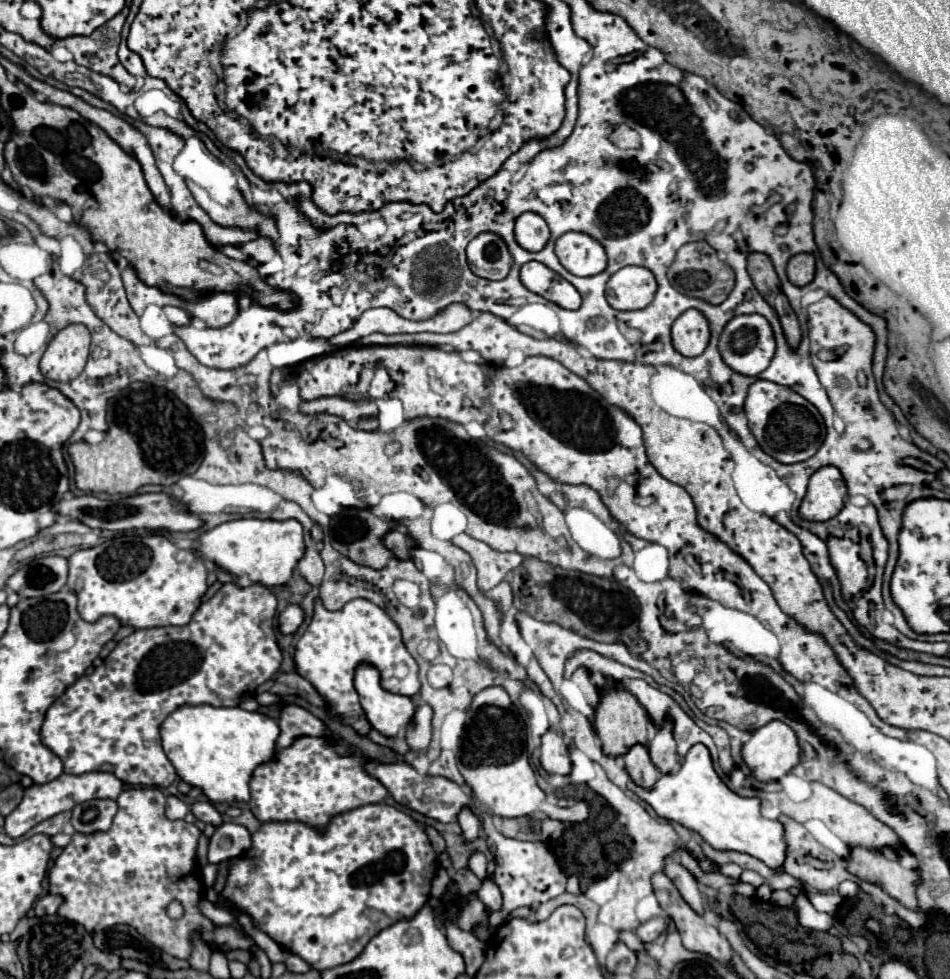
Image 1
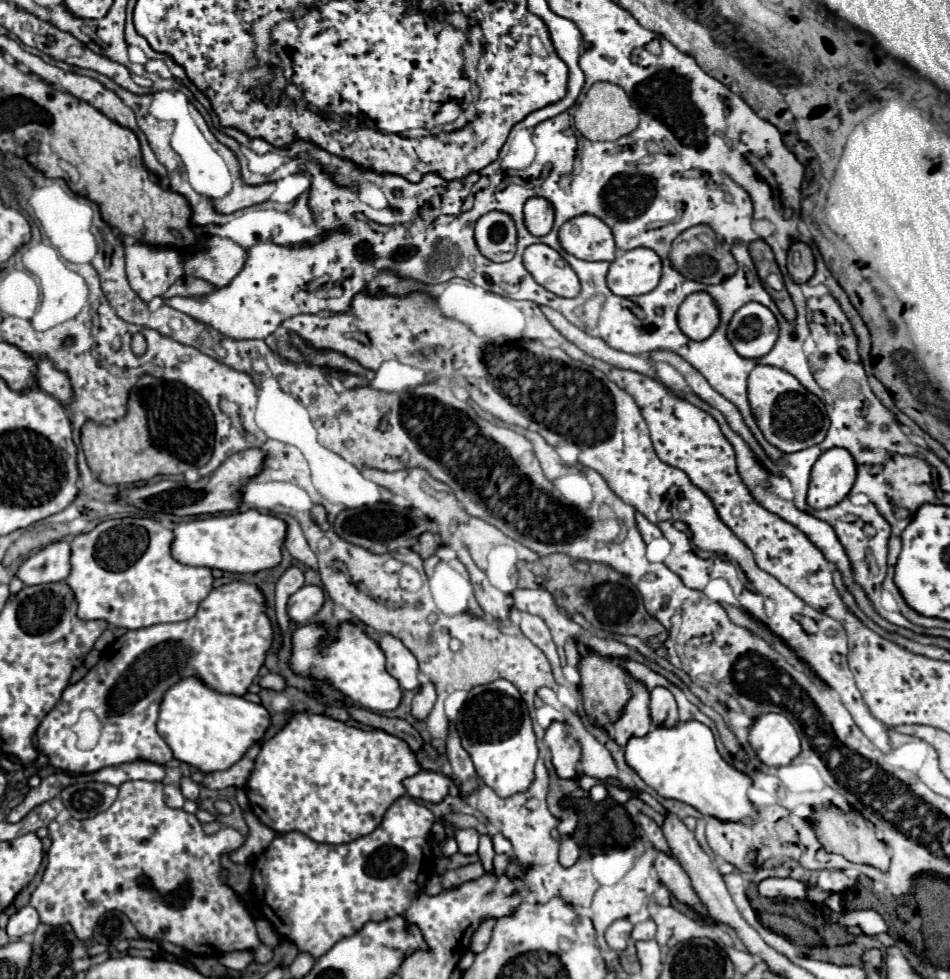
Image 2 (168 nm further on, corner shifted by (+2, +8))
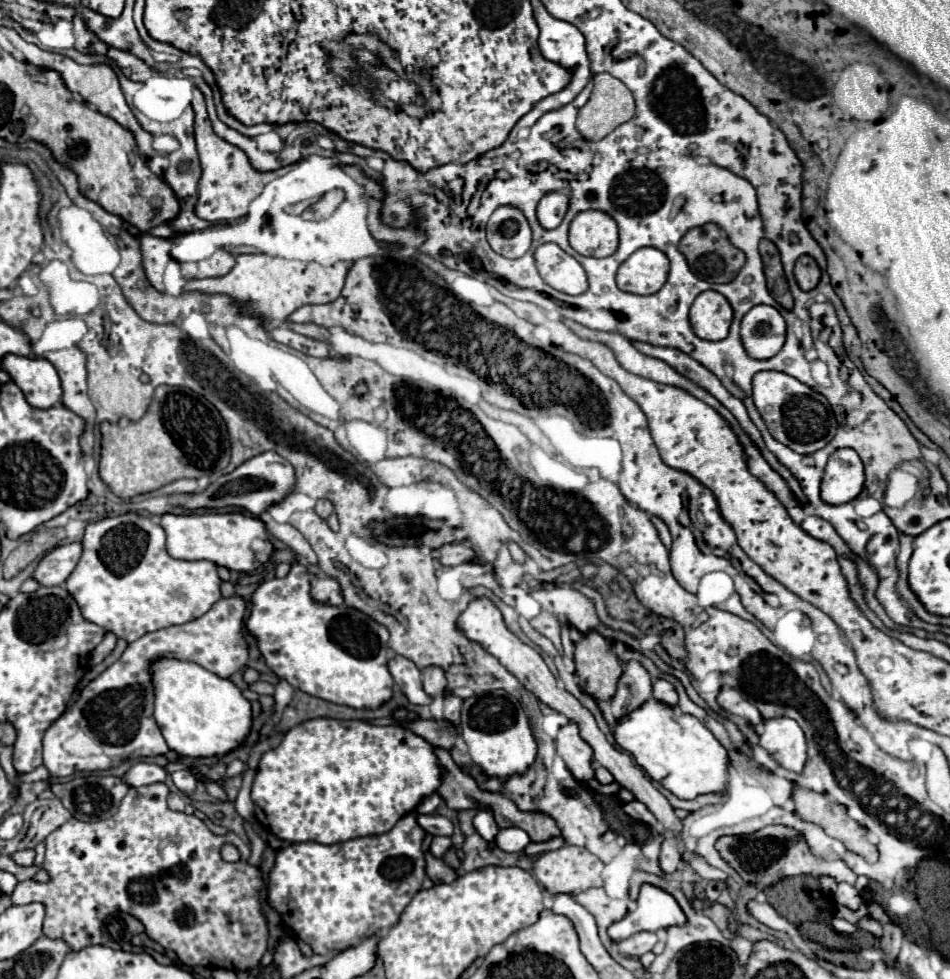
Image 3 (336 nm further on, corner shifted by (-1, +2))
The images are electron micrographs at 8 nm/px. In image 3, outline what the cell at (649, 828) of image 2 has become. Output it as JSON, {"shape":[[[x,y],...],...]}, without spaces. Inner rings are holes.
{"shape":[[[631,800],[631,802],[623,804],[623,810],[625,810],[631,818],[643,820],[643,822],[647,822],[649,826],[657,826],[657,824],[659,824],[657,818],[655,818],[655,816],[647,810],[647,806],[645,806],[643,802],[639,802],[639,800]]]}

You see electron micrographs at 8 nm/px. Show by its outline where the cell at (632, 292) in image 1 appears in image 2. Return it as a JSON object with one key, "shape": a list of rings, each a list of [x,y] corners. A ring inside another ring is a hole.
{"shape":[[[634,248],[620,252],[610,264],[606,282],[612,294],[630,298],[648,294],[658,286],[662,262],[654,250]]]}

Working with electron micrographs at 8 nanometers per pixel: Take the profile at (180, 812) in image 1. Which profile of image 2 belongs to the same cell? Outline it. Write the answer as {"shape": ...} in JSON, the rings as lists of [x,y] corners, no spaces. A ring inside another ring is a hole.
{"shape":[[[164,786],[164,800],[170,808],[182,808],[184,796],[178,786]]]}

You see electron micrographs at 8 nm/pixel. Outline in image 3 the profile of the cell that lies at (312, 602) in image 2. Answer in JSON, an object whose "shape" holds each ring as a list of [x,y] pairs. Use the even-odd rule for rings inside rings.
{"shape":[[[313,576],[313,580],[311,580],[311,596],[317,602],[325,602],[325,604],[333,604],[333,606],[341,606],[343,604],[341,586],[331,576],[325,576],[325,578]]]}

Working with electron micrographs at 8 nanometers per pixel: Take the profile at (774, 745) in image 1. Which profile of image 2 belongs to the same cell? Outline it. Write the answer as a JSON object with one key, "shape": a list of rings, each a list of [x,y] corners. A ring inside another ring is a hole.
{"shape":[[[784,714],[756,718],[748,736],[756,756],[766,766],[790,764],[800,754],[800,738]]]}

